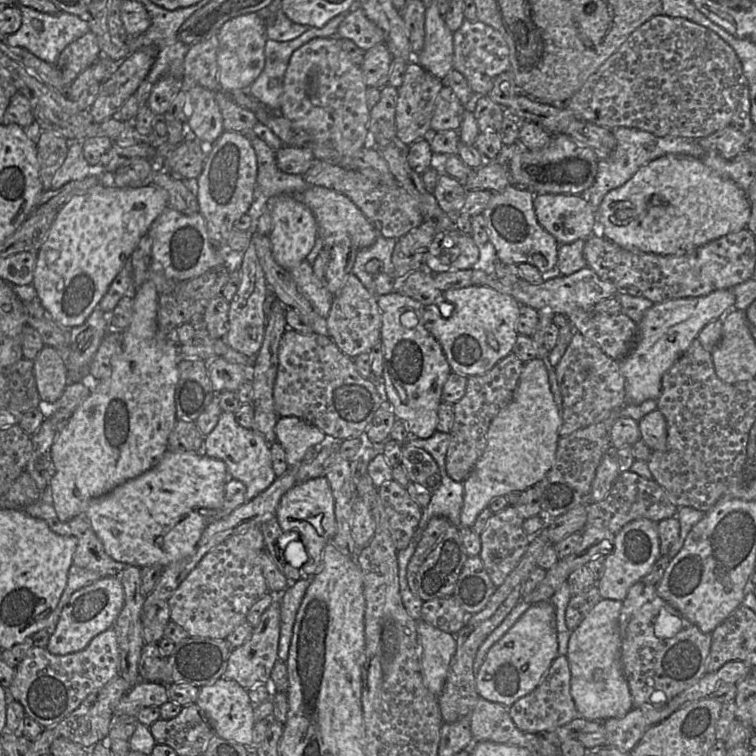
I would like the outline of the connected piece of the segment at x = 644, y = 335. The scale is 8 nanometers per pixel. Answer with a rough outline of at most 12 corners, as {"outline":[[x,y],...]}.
{"outline":[[730,289],[654,303],[619,361],[625,404],[657,401],[664,373]]}

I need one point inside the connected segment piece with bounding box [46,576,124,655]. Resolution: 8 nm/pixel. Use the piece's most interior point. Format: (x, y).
(93, 609)

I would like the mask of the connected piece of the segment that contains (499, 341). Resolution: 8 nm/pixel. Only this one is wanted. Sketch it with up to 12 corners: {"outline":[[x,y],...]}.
{"outline":[[488,286],[444,291],[423,325],[452,372],[483,375],[512,353],[520,309]]}

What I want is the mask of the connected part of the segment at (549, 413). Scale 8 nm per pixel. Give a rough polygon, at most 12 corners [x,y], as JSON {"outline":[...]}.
{"outline":[[545,361],[524,363],[463,481],[462,526],[555,460]]}

